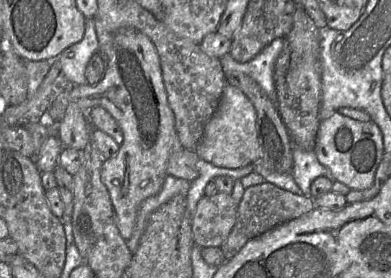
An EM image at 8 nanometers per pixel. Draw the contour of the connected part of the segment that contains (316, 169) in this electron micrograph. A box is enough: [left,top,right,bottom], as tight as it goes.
[290,148,330,196]

